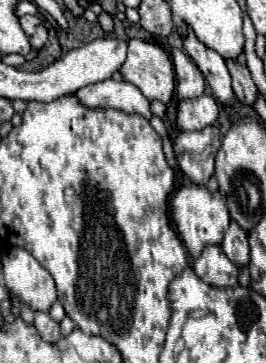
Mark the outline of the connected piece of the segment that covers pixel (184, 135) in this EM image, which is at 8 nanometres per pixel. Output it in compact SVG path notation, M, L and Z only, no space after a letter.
M218 125L200 131L180 131L174 139L174 155L182 173L196 185L206 185L214 173L214 157L220 149L222 135Z

